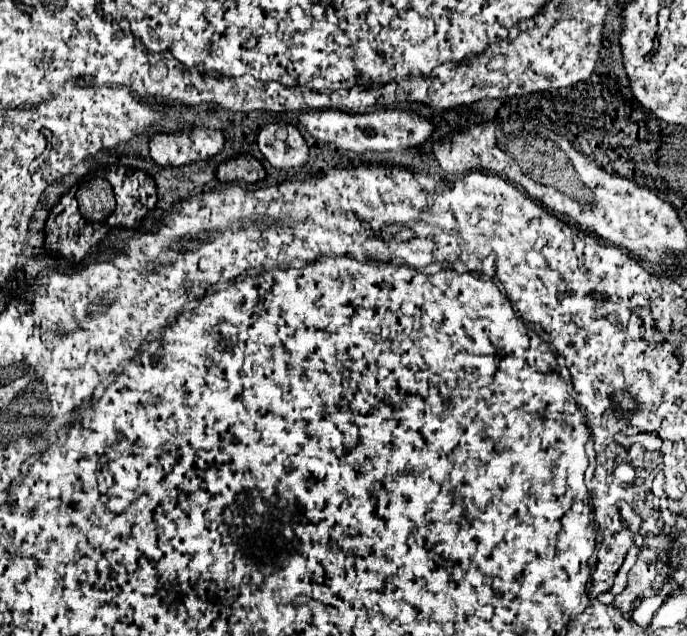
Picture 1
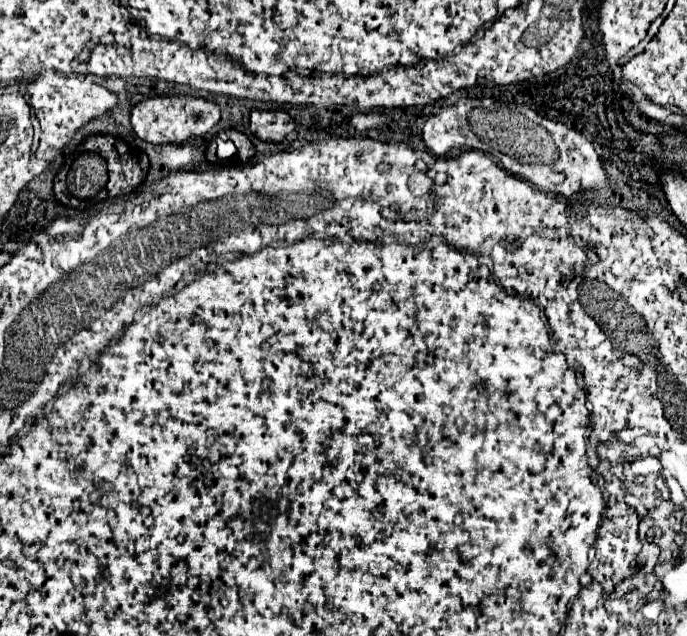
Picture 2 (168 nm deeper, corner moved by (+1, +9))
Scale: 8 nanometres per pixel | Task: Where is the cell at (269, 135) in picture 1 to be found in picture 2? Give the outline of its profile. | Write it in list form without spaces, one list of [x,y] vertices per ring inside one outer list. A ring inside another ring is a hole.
[[[252,110],[250,130],[262,142],[282,142],[294,128],[294,120],[284,110]]]

